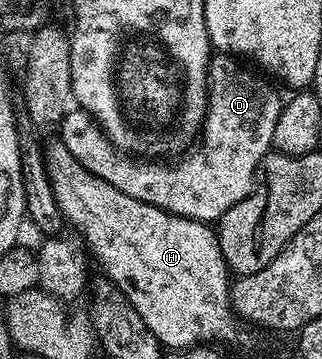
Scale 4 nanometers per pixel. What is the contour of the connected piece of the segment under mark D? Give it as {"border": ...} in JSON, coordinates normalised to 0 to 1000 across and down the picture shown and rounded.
{"border":[[[661,150],[652,178],[652,284],[646,315],[634,323],[627,384],[593,418],[556,435],[559,454],[463,448],[457,440],[413,437],[401,423],[373,418],[335,390],[335,373],[311,357],[295,326],[258,304],[220,312],[224,376],[196,379],[205,415],[217,415],[217,437],[230,437],[230,448],[242,448],[255,471],[280,471],[292,493],[342,504],[354,526],[379,526],[379,538],[429,549],[429,560],[453,560],[534,599],[609,610],[618,621],[668,624],[714,579],[739,571],[739,560],[752,560],[783,535],[801,460],[814,437],[826,437],[835,421],[848,418],[851,348],[863,348],[876,295],[876,273],[870,276],[866,259],[829,231],[835,223],[817,206],[792,209],[789,201],[767,198],[752,178],[758,175],[736,170],[714,150]]]}

